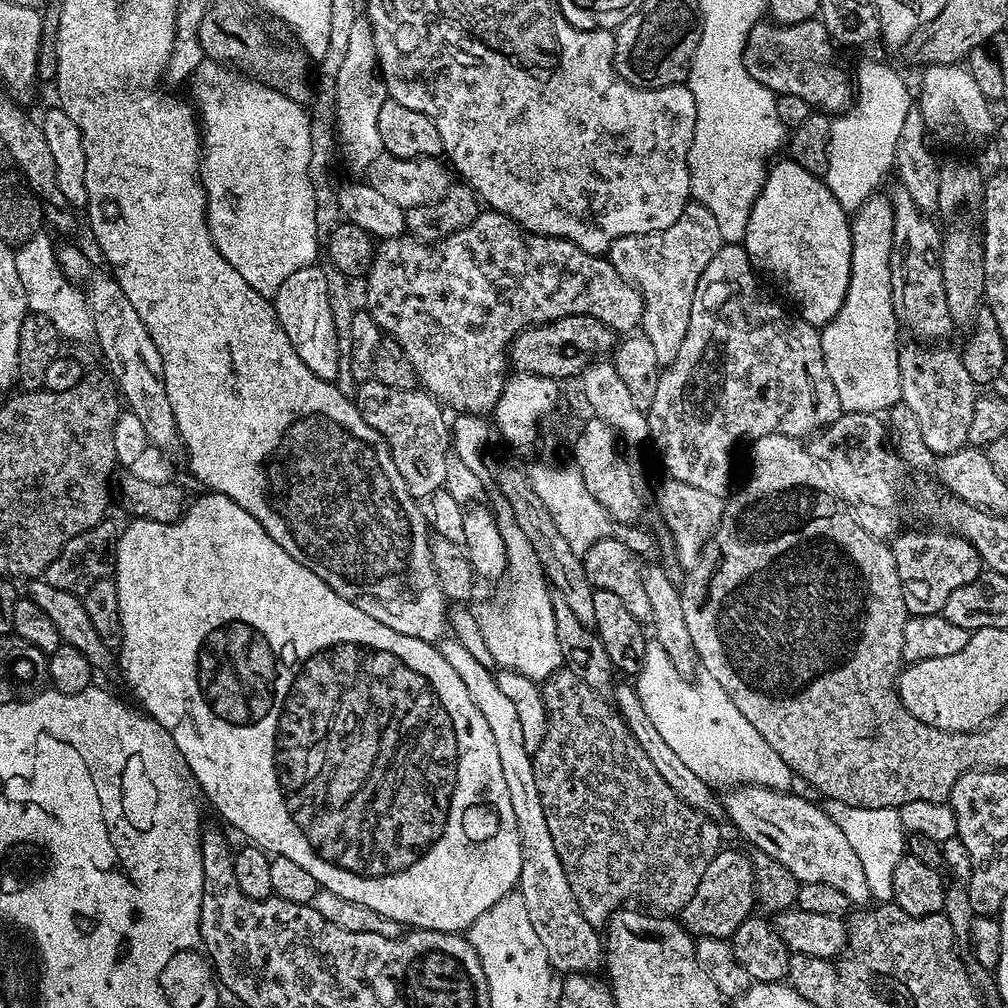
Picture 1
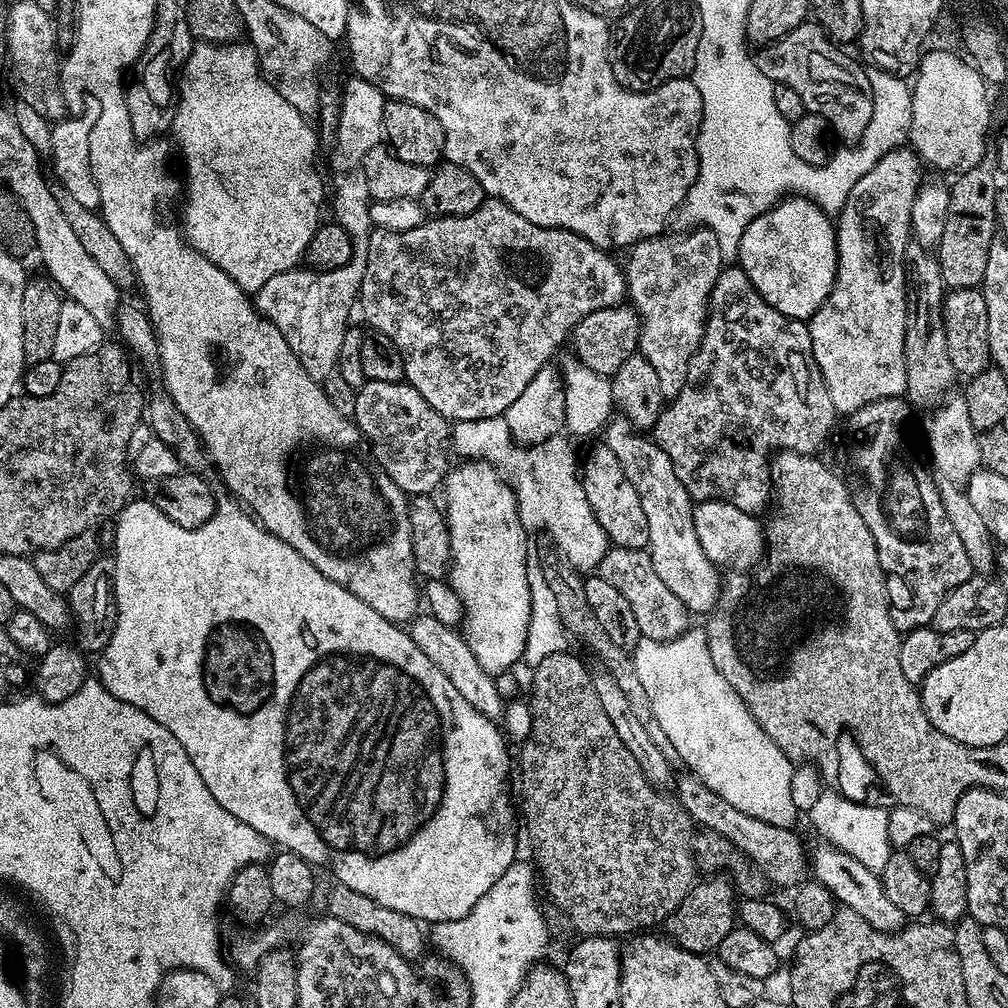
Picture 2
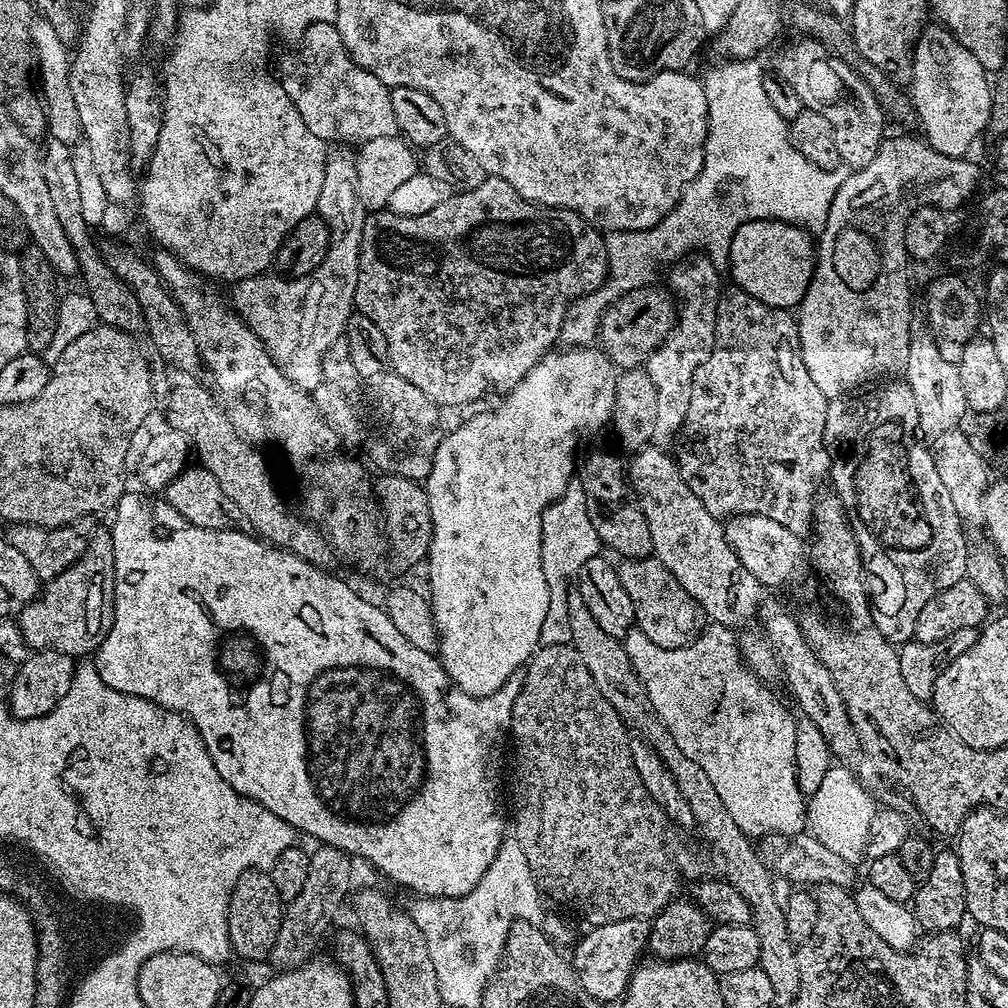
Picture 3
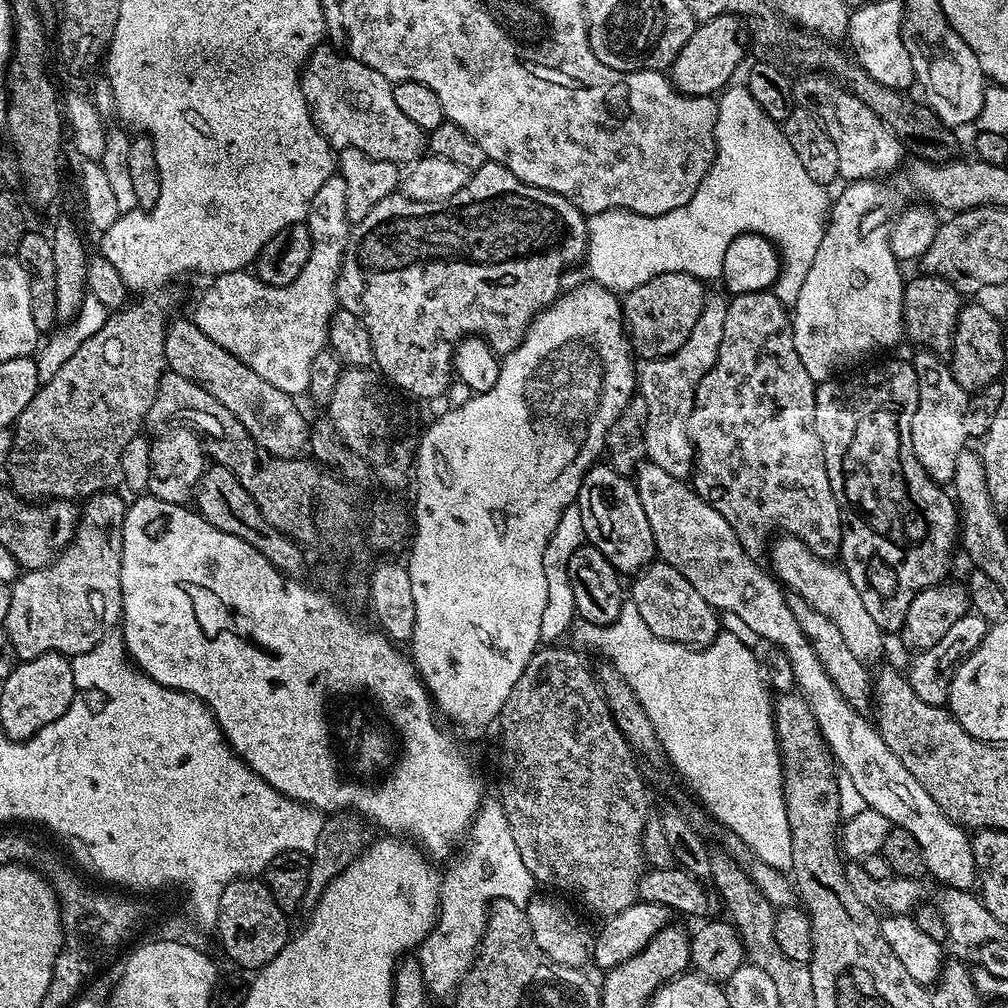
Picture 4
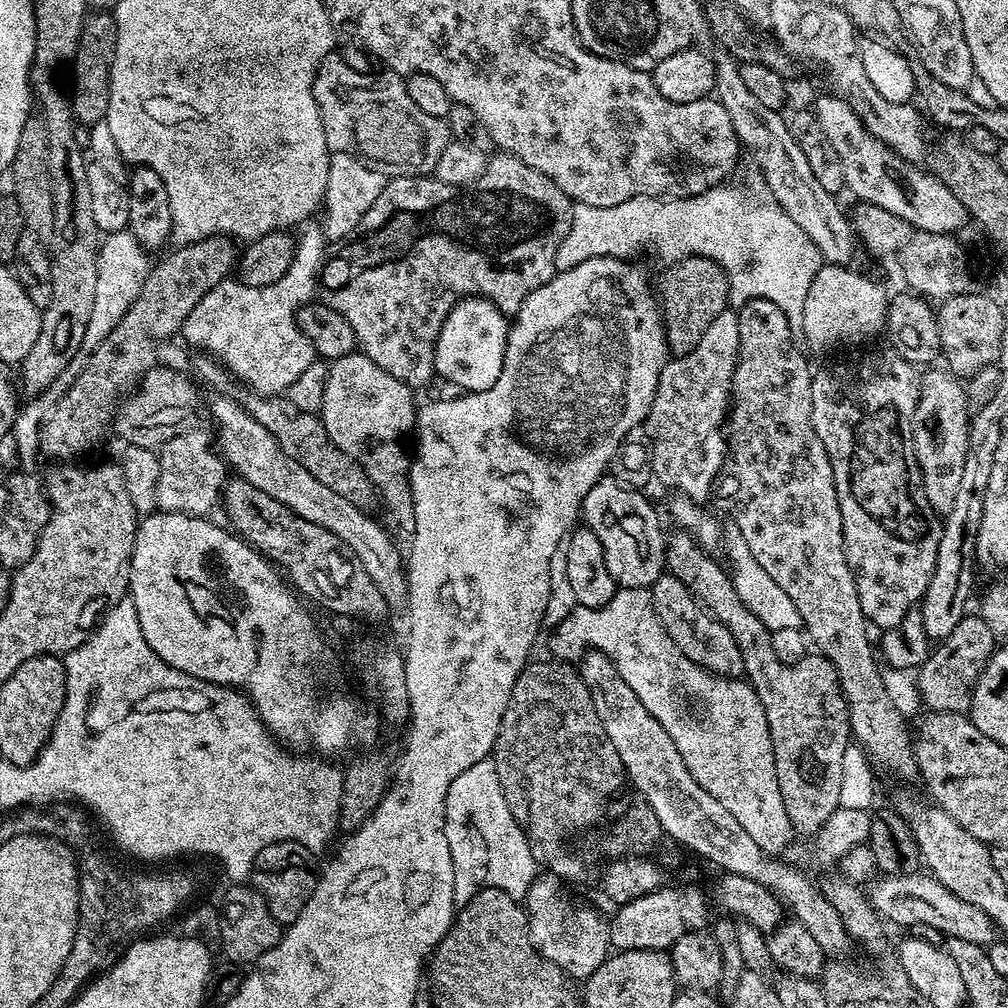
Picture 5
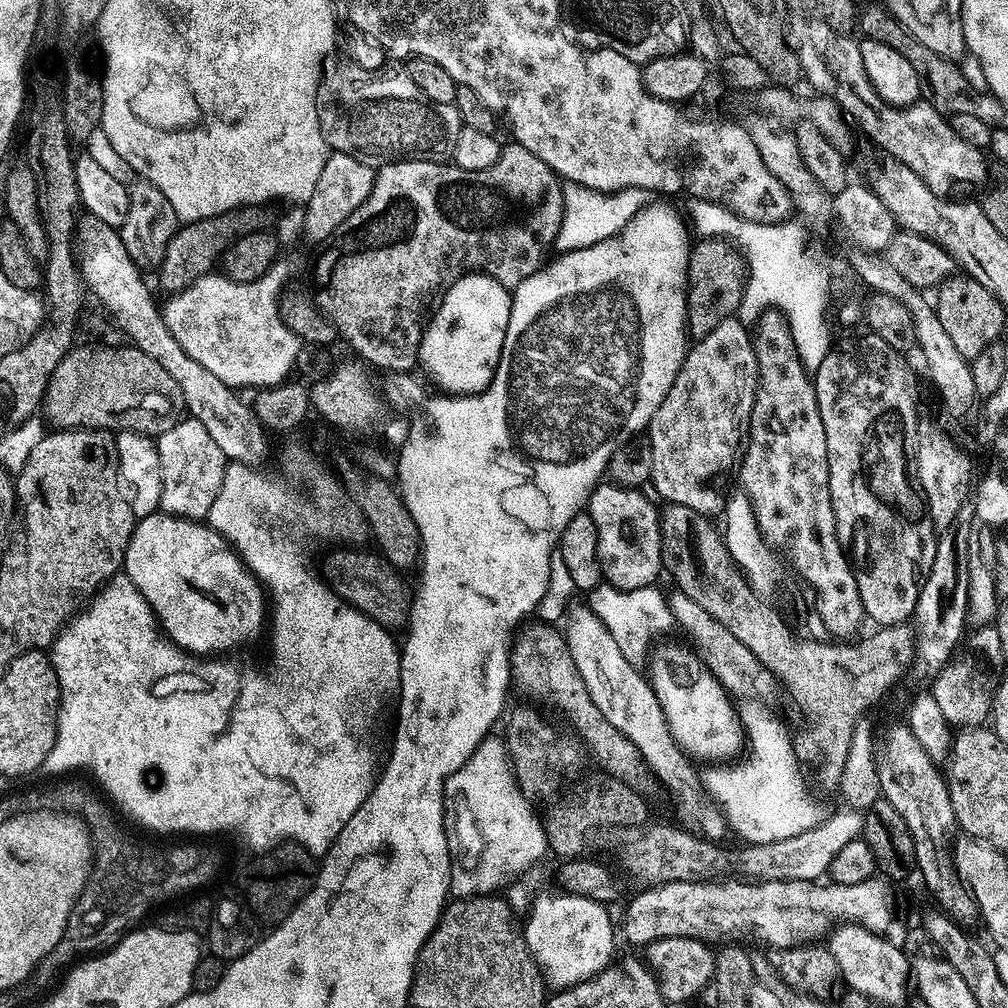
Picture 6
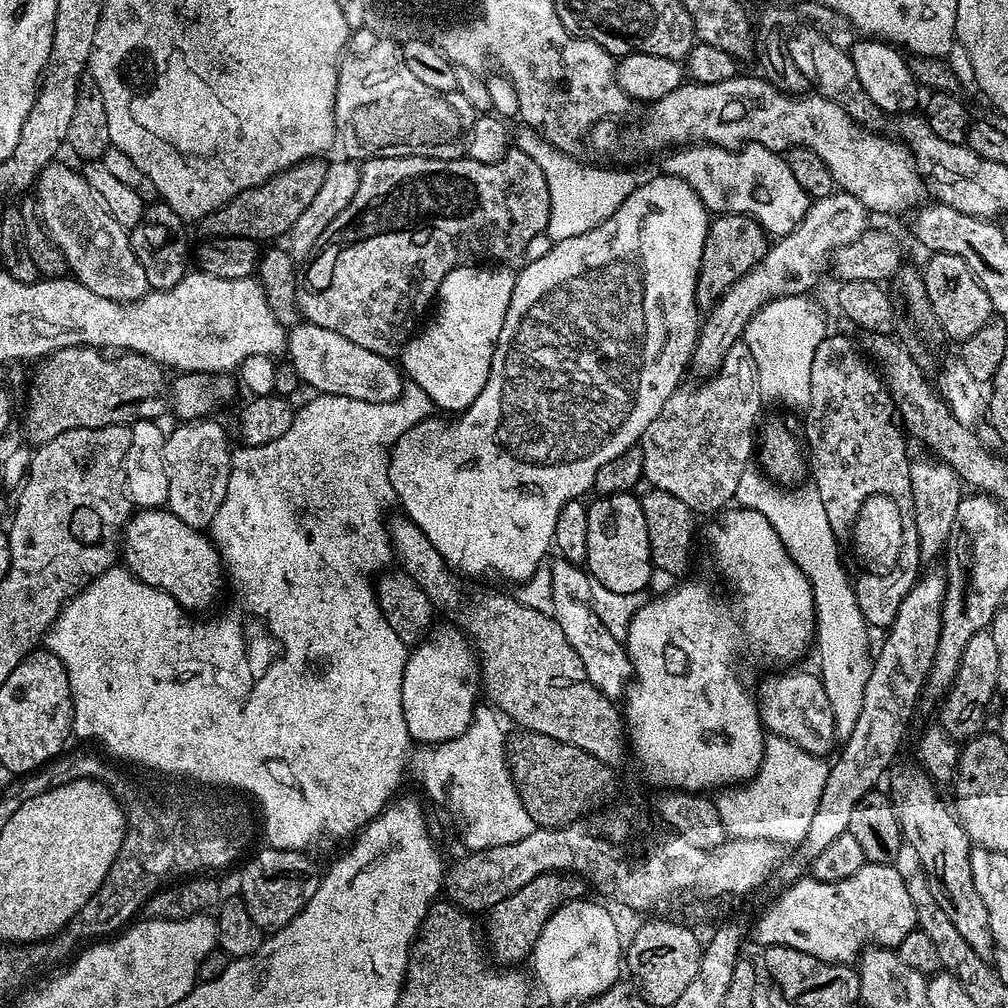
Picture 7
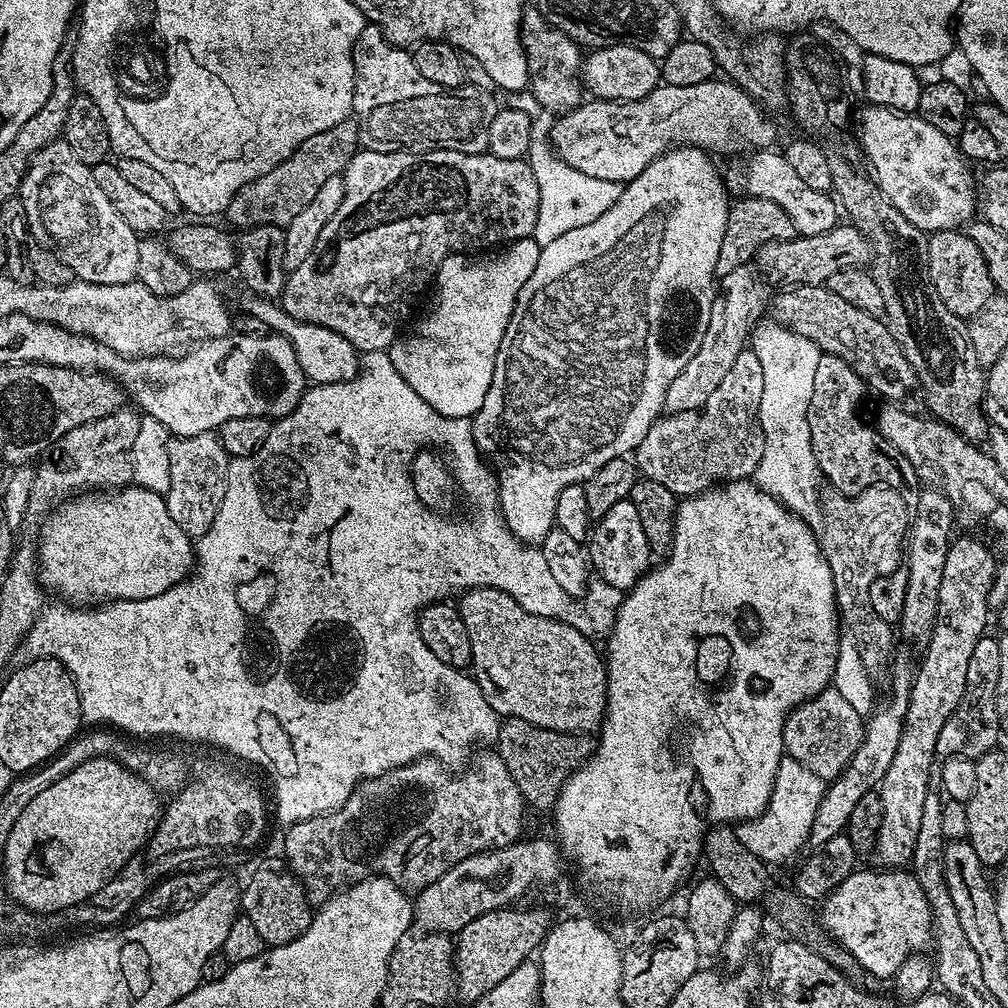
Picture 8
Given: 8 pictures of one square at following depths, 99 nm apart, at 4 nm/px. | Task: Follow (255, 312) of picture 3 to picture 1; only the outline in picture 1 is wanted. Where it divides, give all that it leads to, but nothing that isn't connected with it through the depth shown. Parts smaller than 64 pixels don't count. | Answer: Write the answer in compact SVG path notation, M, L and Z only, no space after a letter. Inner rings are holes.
M358 18L350 29L350 38L347 45L346 58L339 68L337 76L337 102L336 102L336 125L338 133L338 152L346 163L352 168L367 169L374 158L384 152L382 137L378 135L378 110L382 110L382 102L389 99L387 88L380 75L374 46L374 34L372 24L367 18ZM313 266L290 274L290 278L286 278L274 293L274 303L278 322L282 330L286 330L286 338L290 338L298 358L302 358L318 378L335 381L339 366L338 342L335 340L323 269Z

